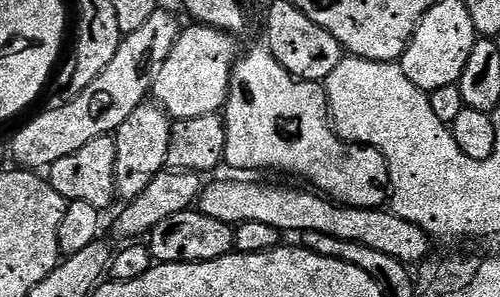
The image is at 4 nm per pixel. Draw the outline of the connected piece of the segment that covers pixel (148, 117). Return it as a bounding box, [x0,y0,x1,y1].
[115,104,173,198]

